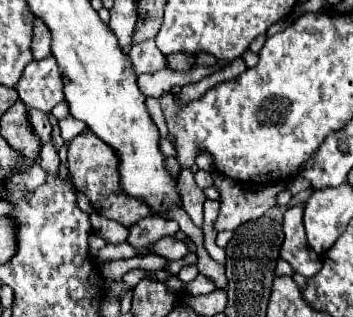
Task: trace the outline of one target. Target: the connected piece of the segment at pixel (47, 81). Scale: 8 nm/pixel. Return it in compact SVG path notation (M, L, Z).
M34 60L22 72L16 86L20 100L28 108L50 112L64 100L64 78L56 60Z

